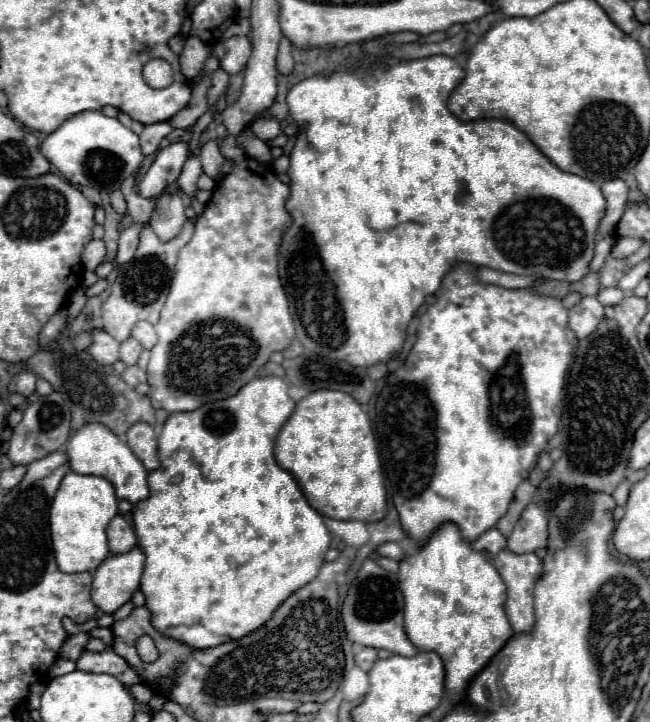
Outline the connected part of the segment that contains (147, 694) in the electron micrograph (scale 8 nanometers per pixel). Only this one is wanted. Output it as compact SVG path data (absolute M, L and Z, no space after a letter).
M135 684L135 686L129 688L129 692L133 694L133 698L135 698L139 704L147 704L147 702L151 700L151 696L153 696L153 690L151 690L149 686L145 686L145 684Z

